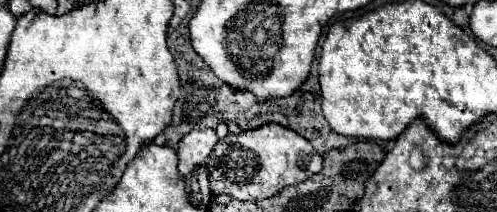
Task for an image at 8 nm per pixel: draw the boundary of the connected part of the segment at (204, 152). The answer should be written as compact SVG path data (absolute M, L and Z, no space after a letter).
M206 128L206 130L192 130L192 134L186 134L178 146L178 170L184 178L192 176L192 170L206 164L210 152L214 150L218 142L216 130Z

